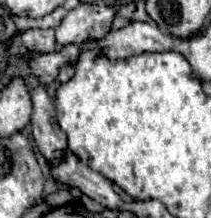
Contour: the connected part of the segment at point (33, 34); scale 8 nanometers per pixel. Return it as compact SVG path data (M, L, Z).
M54 28L26 30L26 32L22 32L22 42L28 50L38 50L38 52L54 52L56 50Z

